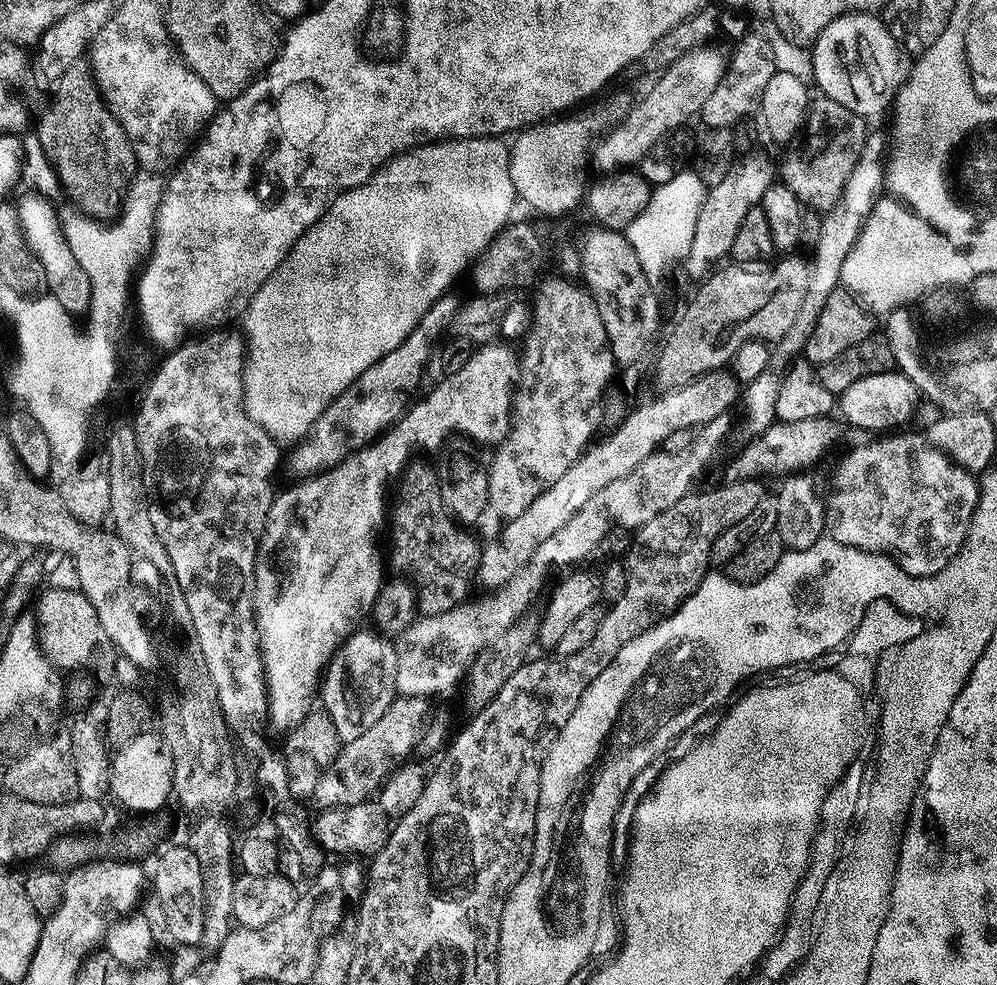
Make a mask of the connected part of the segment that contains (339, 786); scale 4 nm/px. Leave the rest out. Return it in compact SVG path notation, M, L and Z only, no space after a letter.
M397 695L396 699L390 702L390 706L386 706L382 718L374 722L374 726L369 726L363 734L358 734L358 738L343 741L338 758L318 778L315 803L320 803L321 809L328 809L354 806L375 797L388 775L395 768L409 763L411 756L408 755L417 751L420 737L430 720L428 704L430 700L426 696Z

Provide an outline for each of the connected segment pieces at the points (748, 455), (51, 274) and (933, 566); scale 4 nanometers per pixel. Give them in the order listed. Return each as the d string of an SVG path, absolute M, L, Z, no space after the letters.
M831 415L822 418L805 418L802 422L777 420L766 430L755 433L752 441L724 468L723 483L733 484L739 480L754 480L776 474L783 478L789 474L800 474L811 464L816 464L829 450L836 438L836 424Z
M25 191L23 195L24 197L16 204L19 210L20 225L38 262L42 262L42 270L46 270L48 292L58 302L62 302L67 312L87 313L93 305L90 280L82 267L75 262L74 255L70 254L70 248L64 241L63 230L60 228L57 209L48 208L47 202L43 200L45 197L35 191Z
M909 430L901 431L899 434L884 434L879 438L872 438L869 444L860 444L853 452L848 453L844 461L840 464L840 473L836 476L836 489L832 493L827 493L826 507L824 509L824 527L827 535L832 537L834 542L842 546L854 546L863 552L877 552L889 558L895 558L896 564L906 574L911 576L933 576L938 574L938 570L946 567L958 554L958 550L964 544L966 534L970 530L970 522L976 507L980 502L980 485L977 477L973 473L966 471L962 466L958 466L955 461L949 458L942 450L938 450L923 435L915 436Z

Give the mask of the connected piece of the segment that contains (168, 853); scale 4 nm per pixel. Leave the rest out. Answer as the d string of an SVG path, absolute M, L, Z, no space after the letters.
M187 846L168 848L156 860L156 873L150 876L150 896L156 901L146 909L153 941L172 948L200 944L203 930L202 873L198 860Z

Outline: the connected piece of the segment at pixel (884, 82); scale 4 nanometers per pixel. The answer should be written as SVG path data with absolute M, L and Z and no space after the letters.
M851 12L834 18L810 46L812 54L811 79L823 95L846 106L854 114L871 118L880 116L893 103L894 97L906 83L910 71L900 53L901 41L878 27L878 20L870 12Z

